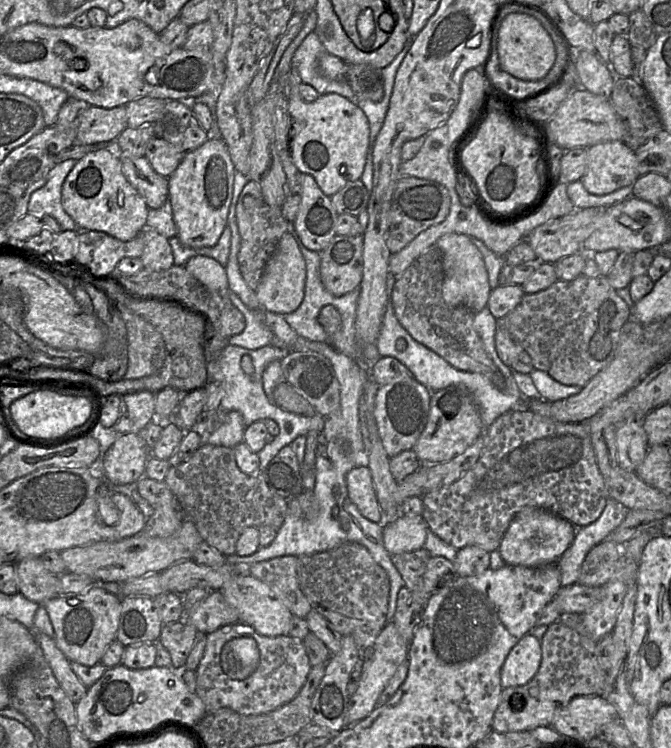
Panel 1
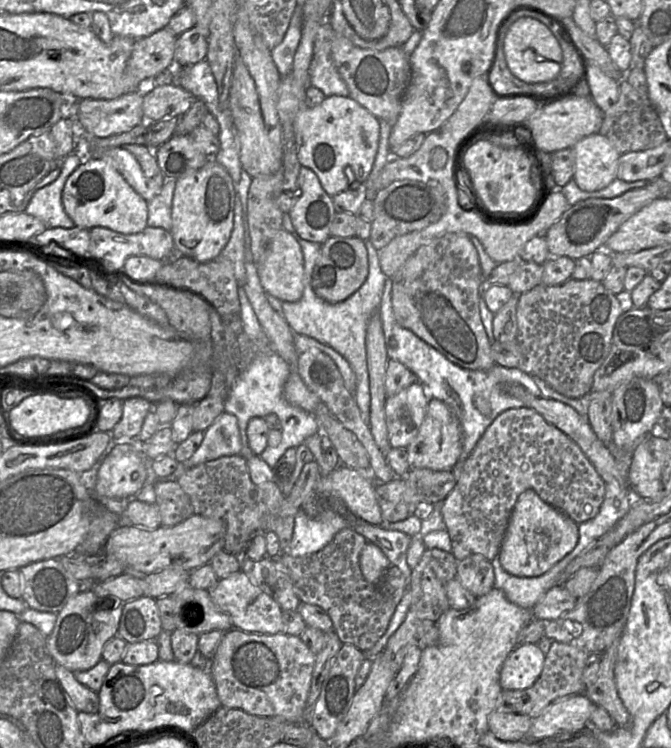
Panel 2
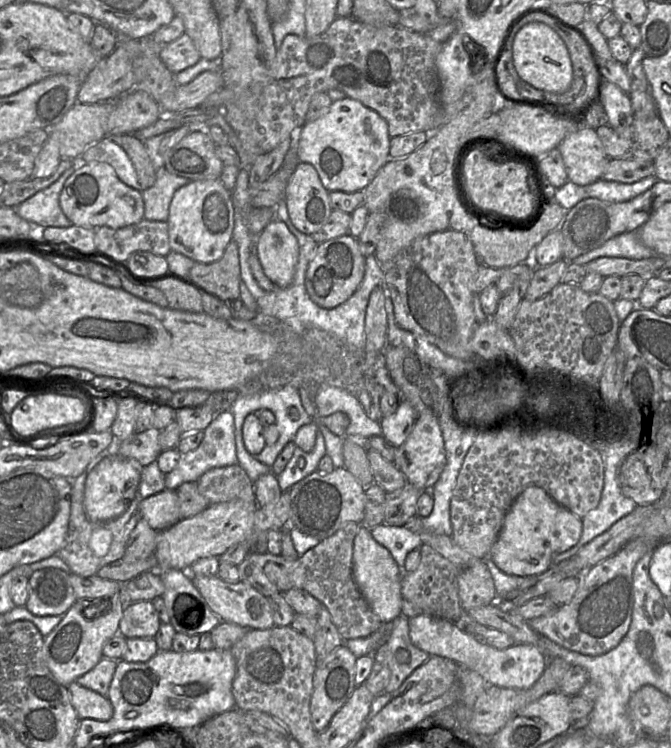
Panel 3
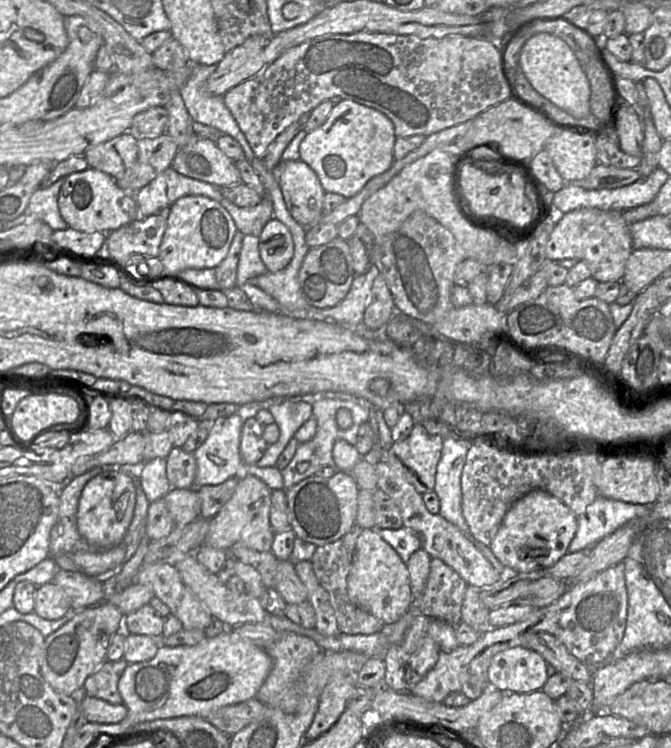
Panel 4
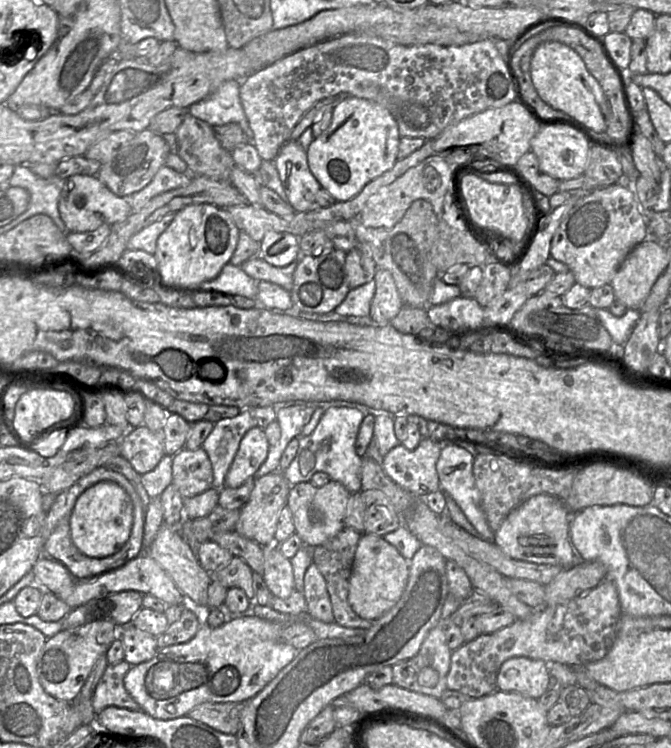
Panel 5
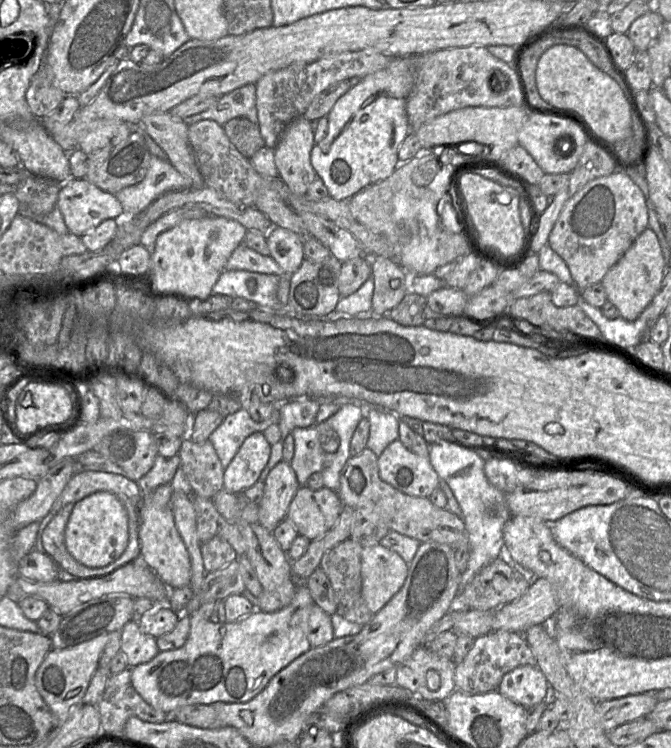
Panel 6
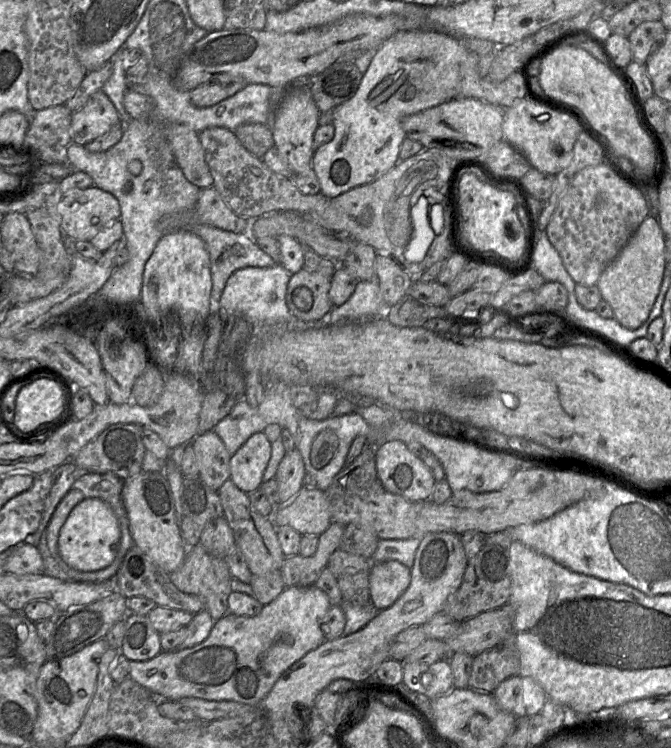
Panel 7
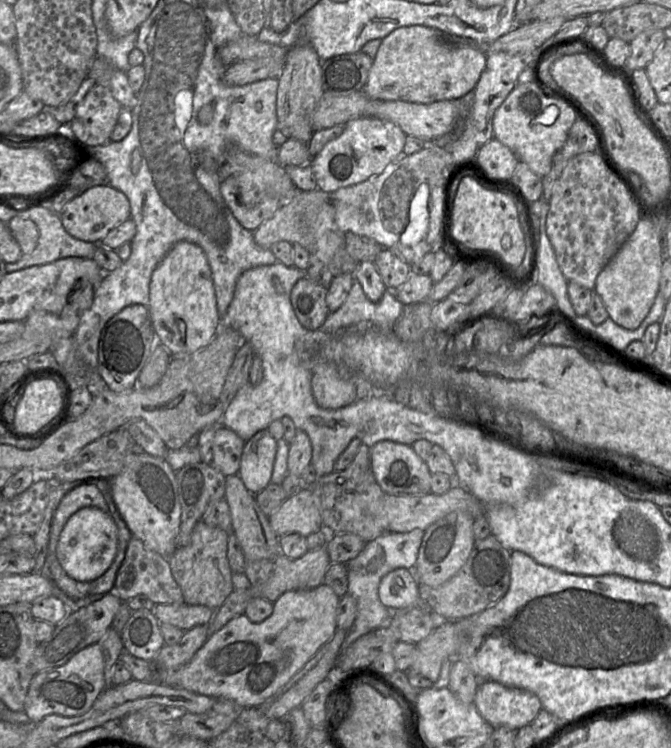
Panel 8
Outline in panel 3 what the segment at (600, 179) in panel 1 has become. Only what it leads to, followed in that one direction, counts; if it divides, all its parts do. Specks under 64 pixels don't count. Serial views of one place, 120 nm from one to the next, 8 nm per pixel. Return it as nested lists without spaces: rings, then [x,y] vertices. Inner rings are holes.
[[[580,126],[569,133],[557,148],[569,181],[585,186],[602,179],[610,159],[594,128]]]

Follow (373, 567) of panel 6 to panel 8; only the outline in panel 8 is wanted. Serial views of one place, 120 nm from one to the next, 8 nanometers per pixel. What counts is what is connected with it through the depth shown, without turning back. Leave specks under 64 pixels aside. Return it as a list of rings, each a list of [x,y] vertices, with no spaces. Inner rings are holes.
[[[398,568],[386,574],[379,585],[381,602],[392,611],[422,606],[419,583],[409,569]]]

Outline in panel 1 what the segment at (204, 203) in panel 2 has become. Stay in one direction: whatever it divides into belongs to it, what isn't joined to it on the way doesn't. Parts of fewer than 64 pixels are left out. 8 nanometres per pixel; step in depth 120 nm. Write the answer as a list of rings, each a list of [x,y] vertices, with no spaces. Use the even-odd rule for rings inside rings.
[[[210,138],[199,148],[187,152],[177,169],[168,177],[173,219],[177,237],[183,245],[203,248],[217,244],[227,225],[235,172],[225,141]]]

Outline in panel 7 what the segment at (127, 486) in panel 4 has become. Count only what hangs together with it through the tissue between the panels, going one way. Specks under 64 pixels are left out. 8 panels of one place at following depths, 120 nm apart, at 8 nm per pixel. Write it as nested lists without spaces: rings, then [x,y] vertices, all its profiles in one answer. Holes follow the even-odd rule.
[[[85,498],[72,509],[60,530],[59,556],[69,567],[78,571],[102,570],[116,558],[120,538],[118,521],[109,505],[99,498]]]

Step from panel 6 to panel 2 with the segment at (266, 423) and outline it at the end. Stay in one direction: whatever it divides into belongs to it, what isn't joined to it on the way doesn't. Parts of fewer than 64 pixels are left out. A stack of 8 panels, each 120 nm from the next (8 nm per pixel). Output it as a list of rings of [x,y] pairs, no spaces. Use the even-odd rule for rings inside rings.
[[[224,411],[204,431],[202,443],[188,460],[178,463],[171,475],[151,478],[151,481],[154,483],[177,481],[187,470],[195,466],[221,457],[239,455],[241,447],[237,418]]]

